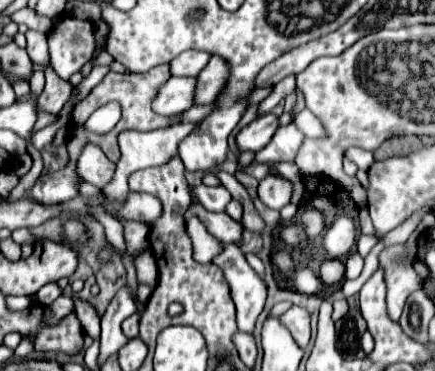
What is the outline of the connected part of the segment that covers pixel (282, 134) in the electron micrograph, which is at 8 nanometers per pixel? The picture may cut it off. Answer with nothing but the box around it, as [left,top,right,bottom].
[255,121,305,163]

